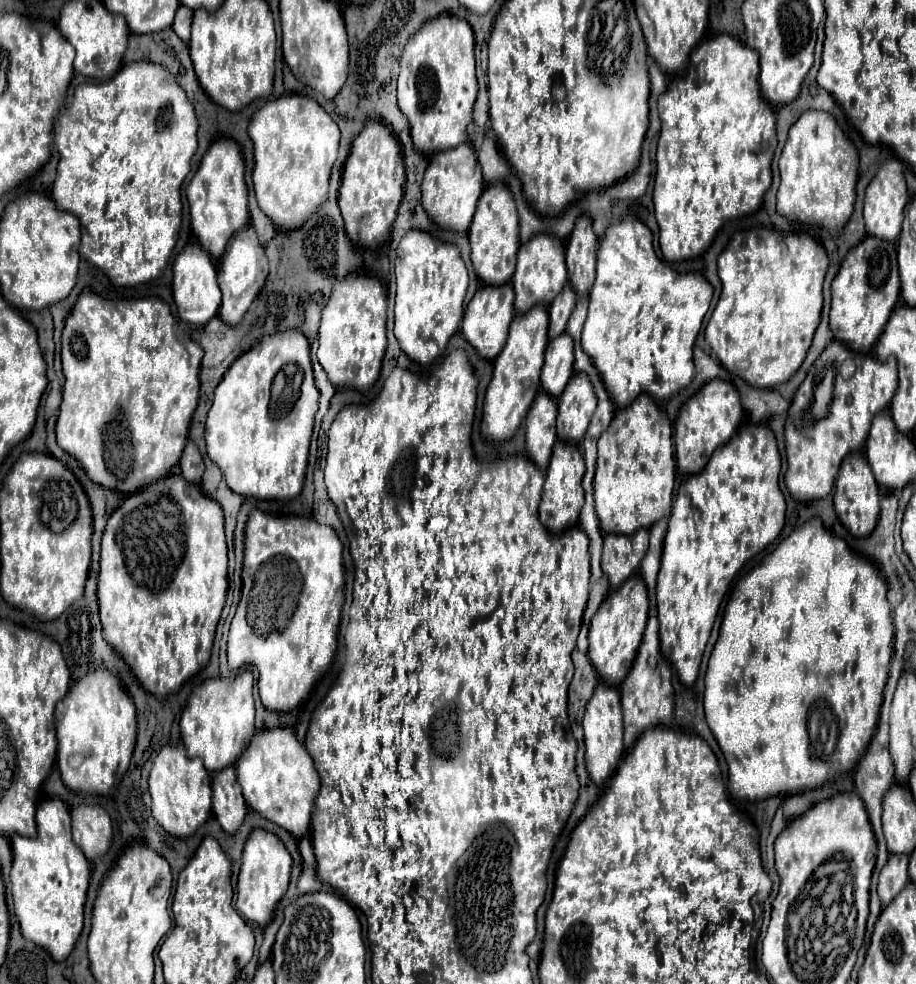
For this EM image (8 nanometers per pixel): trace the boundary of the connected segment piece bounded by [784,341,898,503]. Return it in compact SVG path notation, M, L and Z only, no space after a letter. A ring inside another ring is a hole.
M840 341L830 343L822 351L822 355L810 367L806 379L794 393L784 423L788 457L788 471L784 481L796 501L808 503L814 499L824 499L832 491L842 459L848 453L860 451L864 447L874 415L890 407L890 399L894 397L896 389L898 367L894 357L882 363L872 355L860 355L846 349L846 345ZM850 357L856 363L856 371L852 377L844 379L840 367ZM826 379L828 383L824 383ZM822 393L826 393L826 397L822 397Z

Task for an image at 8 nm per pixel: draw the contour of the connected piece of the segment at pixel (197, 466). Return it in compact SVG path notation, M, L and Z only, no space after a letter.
M188 441L186 449L182 453L182 459L180 459L180 475L188 483L198 485L202 479L202 473L204 473L204 459L202 459L198 447L192 441Z

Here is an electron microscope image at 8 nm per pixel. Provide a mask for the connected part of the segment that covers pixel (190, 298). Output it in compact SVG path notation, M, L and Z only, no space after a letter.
M190 243L182 249L182 253L174 261L174 279L172 279L172 289L174 289L174 303L178 307L178 315L186 323L194 325L204 325L212 317L218 315L220 309L220 287L216 281L216 267L212 265L210 255L198 245Z

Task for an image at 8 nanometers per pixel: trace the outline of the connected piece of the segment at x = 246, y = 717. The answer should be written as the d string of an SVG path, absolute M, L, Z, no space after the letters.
M244 671L234 681L208 679L188 699L180 719L182 743L190 757L200 757L210 773L216 773L228 765L234 765L244 747L252 741L254 729L254 693L252 673Z

